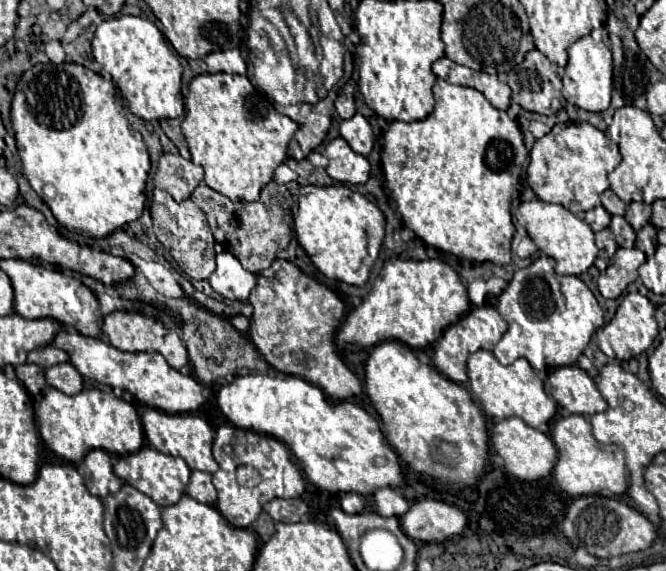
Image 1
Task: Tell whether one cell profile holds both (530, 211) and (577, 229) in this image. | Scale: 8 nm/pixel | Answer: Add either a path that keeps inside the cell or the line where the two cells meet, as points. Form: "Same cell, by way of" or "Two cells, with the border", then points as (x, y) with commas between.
Same cell, by way of (571, 220)

